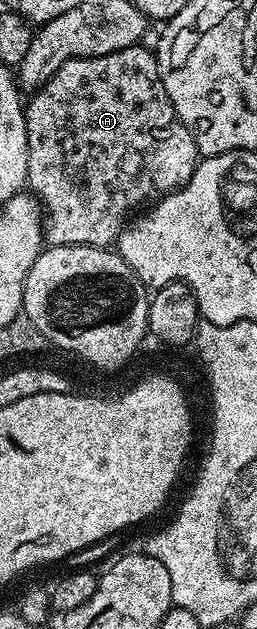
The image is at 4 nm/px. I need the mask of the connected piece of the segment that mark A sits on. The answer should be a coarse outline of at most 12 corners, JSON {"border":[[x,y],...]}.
{"border":[[143,45],[26,104],[47,247],[110,248],[201,156]]}

